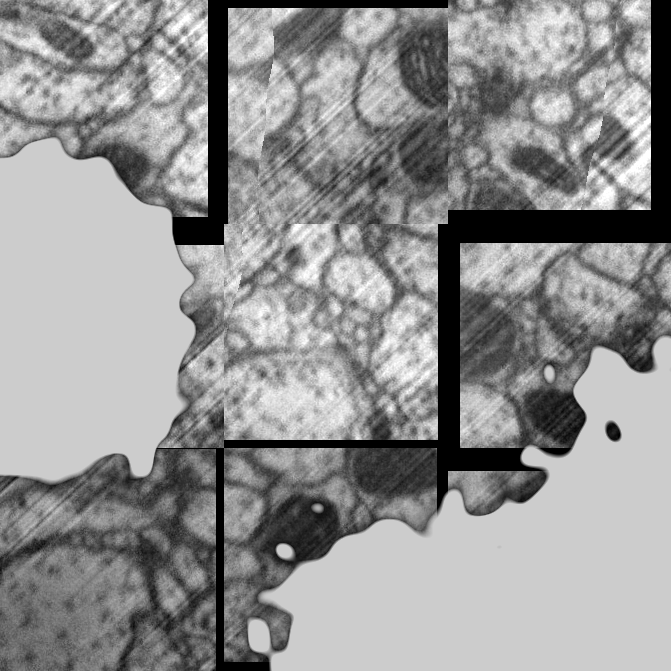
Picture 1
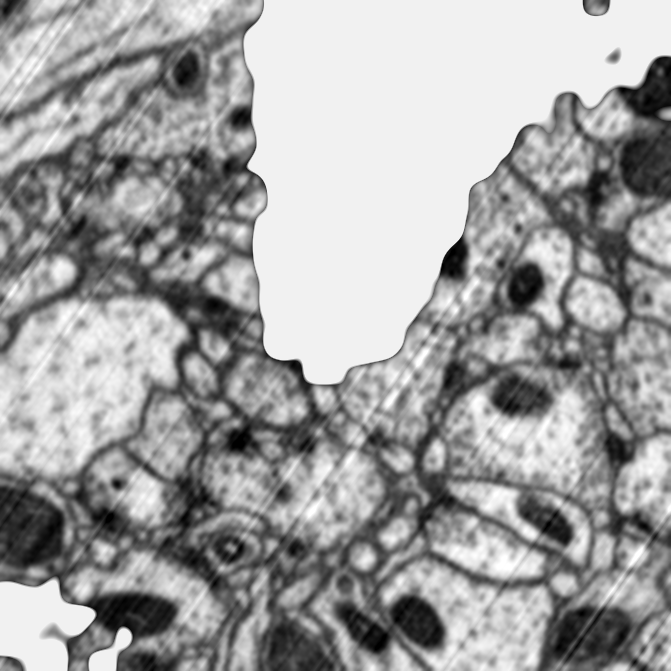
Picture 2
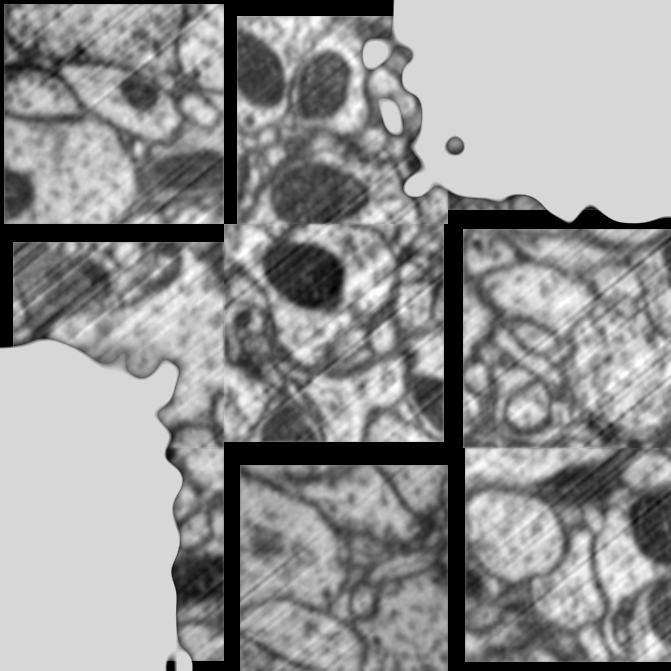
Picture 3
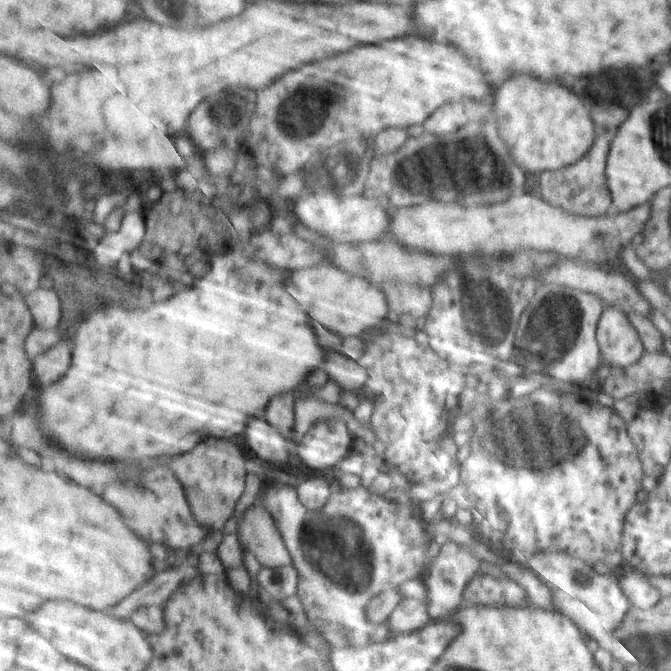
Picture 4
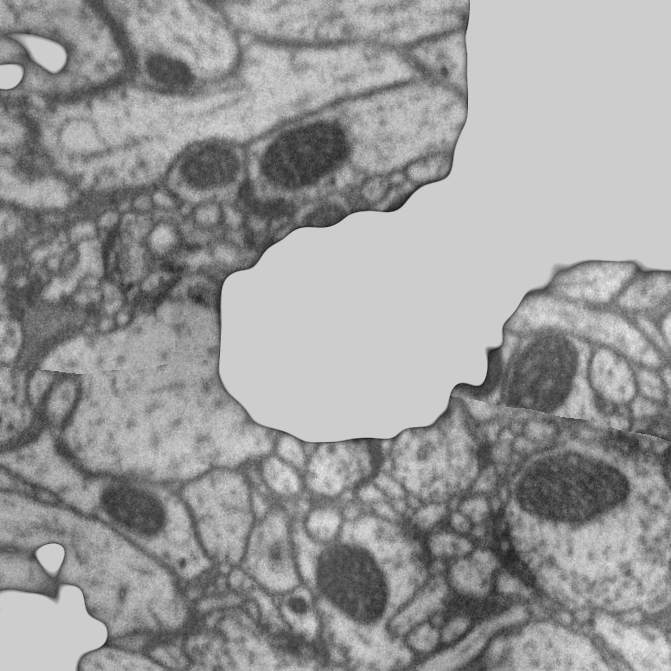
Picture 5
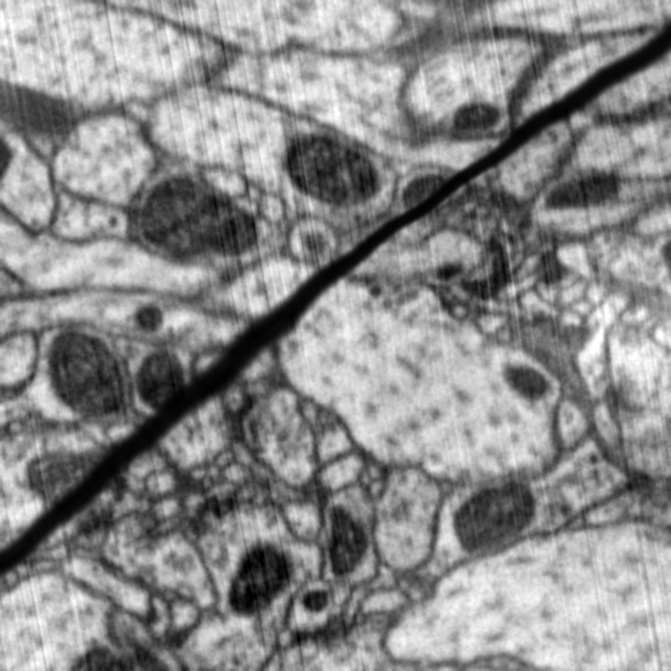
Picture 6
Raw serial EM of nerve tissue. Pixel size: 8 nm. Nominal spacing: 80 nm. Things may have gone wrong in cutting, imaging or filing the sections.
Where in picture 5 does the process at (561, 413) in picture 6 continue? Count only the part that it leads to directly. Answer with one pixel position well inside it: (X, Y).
(61, 401)

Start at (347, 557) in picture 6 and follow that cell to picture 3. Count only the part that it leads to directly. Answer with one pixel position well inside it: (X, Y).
(240, 288)

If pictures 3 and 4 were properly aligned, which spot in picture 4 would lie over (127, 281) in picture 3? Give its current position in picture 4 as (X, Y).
(162, 283)

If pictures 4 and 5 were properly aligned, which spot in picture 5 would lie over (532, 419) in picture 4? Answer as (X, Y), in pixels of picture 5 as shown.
(564, 465)

